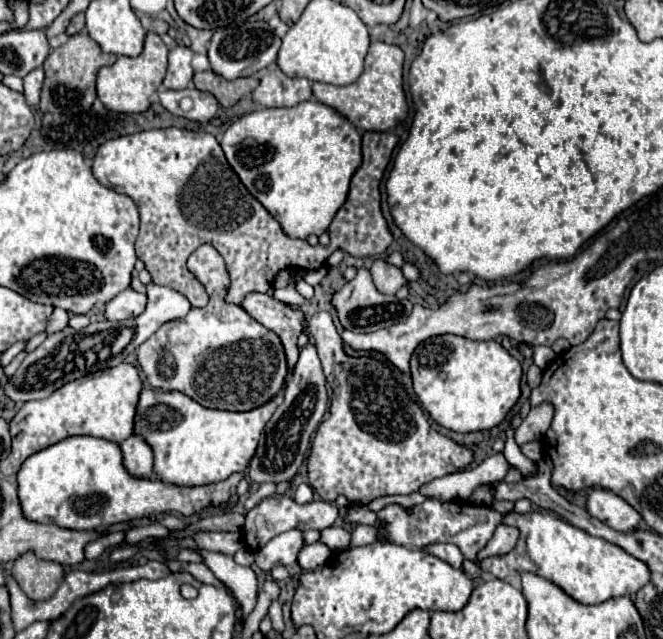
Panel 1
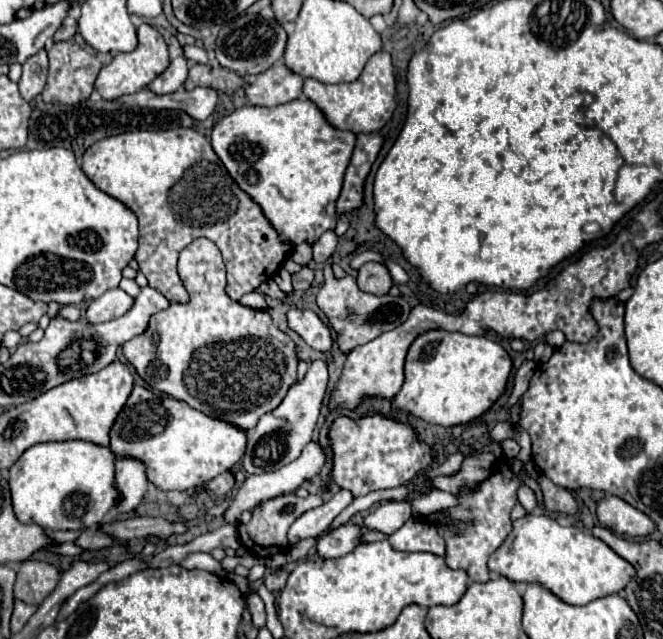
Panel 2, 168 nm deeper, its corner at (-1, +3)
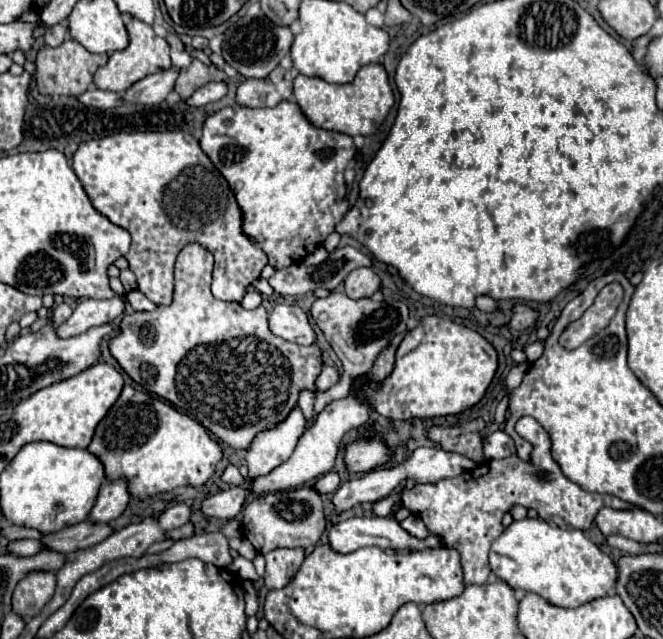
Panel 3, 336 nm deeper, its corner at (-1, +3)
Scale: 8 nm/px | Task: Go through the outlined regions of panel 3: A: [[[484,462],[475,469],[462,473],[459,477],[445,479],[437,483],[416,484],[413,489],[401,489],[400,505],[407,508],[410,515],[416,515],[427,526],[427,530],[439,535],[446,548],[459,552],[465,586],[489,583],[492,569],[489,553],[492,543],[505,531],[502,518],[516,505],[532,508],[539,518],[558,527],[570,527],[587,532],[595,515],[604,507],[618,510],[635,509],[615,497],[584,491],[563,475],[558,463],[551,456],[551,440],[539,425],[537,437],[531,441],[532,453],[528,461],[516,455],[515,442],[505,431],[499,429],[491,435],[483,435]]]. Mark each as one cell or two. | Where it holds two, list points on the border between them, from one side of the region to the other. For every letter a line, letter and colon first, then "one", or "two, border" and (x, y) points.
A: two, border (515, 454), (500, 458), (485, 461)

